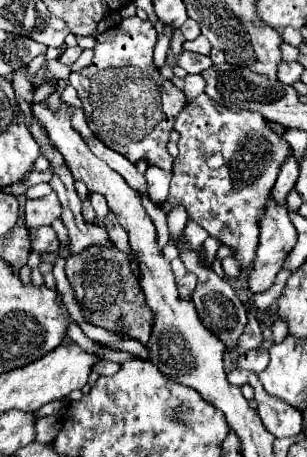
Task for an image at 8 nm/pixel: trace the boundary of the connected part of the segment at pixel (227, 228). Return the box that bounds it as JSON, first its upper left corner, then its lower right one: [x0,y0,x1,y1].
[162,94,290,268]

